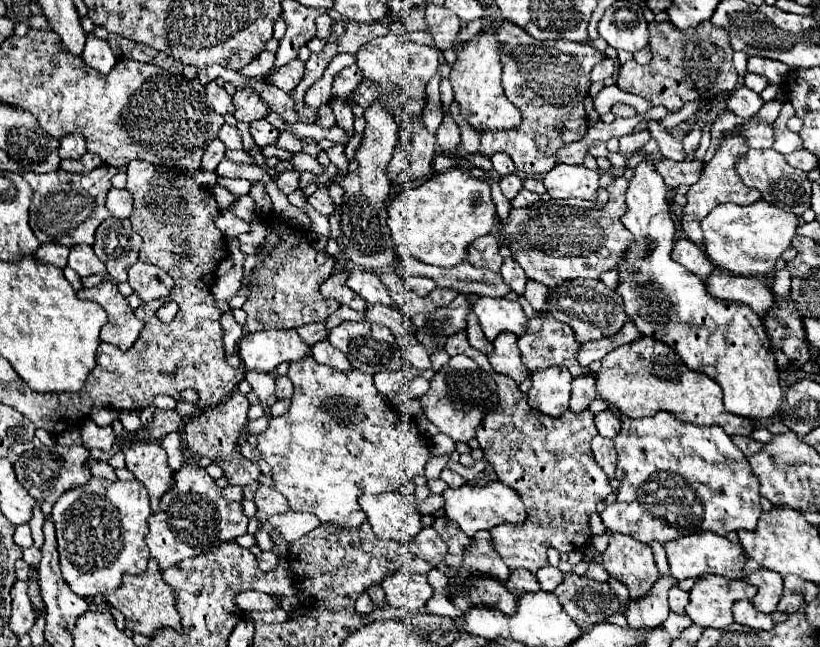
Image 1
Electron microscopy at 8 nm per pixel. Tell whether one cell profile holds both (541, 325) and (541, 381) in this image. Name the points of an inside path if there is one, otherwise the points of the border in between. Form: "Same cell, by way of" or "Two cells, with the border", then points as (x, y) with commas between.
Two cells, with the border (530, 374), (534, 370), (541, 369), (549, 365), (558, 365), (565, 366), (570, 371), (570, 374), (572, 374), (573, 377)

